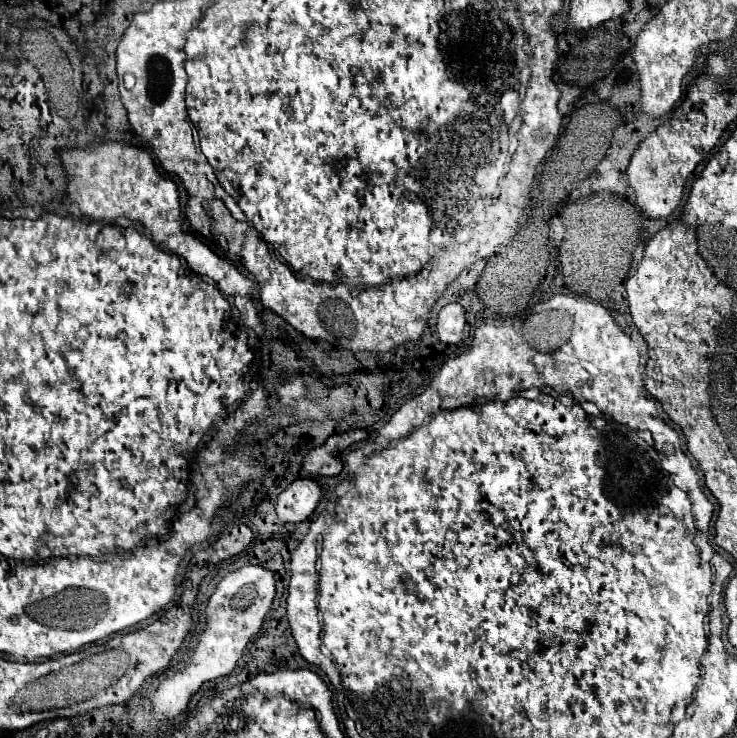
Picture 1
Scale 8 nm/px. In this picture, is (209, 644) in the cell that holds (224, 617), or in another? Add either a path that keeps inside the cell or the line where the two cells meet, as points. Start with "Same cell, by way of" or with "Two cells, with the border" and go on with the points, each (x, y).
Same cell, by way of (212, 630)

